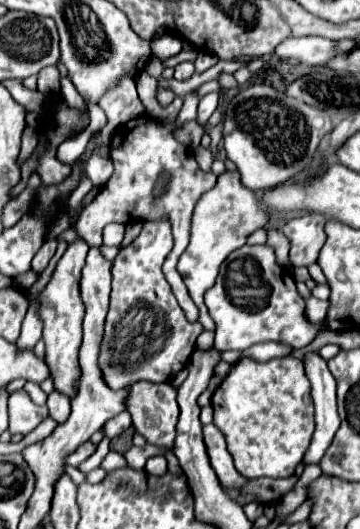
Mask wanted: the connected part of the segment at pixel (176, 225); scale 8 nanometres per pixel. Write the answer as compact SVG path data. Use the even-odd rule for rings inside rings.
M148 116L136 118L128 124L128 132L126 132L126 144L124 150L116 150L116 162L114 162L114 174L112 180L114 182L114 196L116 198L100 198L98 200L98 214L88 214L88 230L86 230L86 242L90 242L90 246L100 246L102 244L102 228L110 222L132 222L132 220L156 220L156 218L170 218L172 222L172 234L174 234L174 248L168 254L162 270L164 276L168 280L168 284L172 286L172 292L180 304L180 308L184 310L188 322L196 322L198 320L198 308L192 302L186 284L182 282L182 276L176 270L178 258L180 254L186 250L188 240L190 240L190 216L192 210L198 202L198 198L214 188L216 182L216 174L214 172L202 172L194 160L194 154L188 146L184 146L182 142L178 142L172 136L172 130L178 126L178 122L174 124L152 124ZM162 172L170 172L172 180L168 184L168 190L160 196L154 198L154 184L156 178Z

